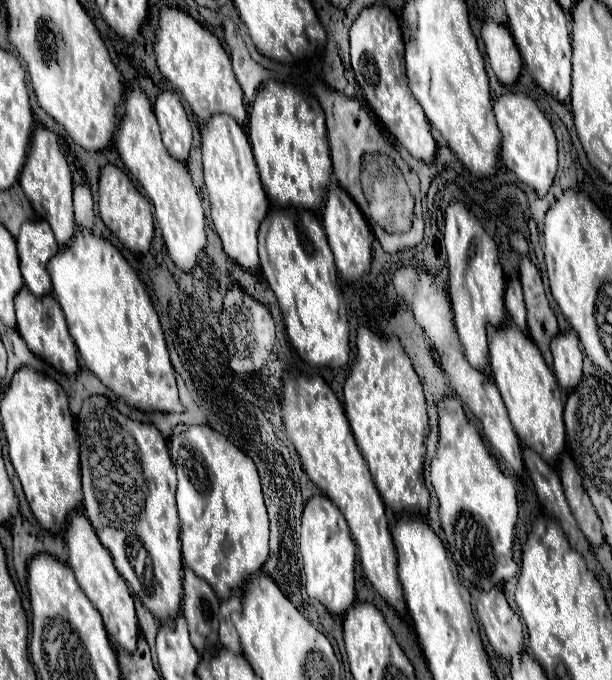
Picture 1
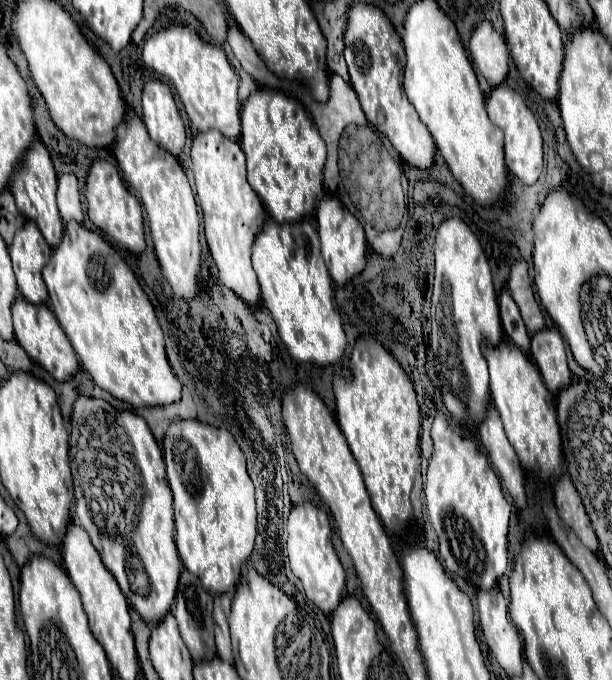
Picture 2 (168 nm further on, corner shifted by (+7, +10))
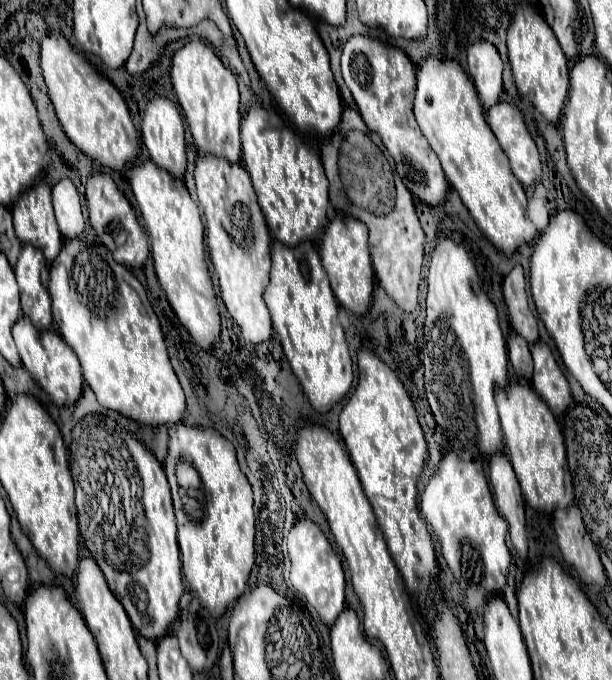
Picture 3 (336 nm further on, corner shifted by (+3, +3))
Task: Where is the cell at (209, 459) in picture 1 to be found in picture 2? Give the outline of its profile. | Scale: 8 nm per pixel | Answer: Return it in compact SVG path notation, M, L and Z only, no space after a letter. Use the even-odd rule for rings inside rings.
M172 420L162 446L174 494L178 554L186 570L198 576L208 592L232 592L256 538L256 498L246 472L246 456L228 430L198 420Z

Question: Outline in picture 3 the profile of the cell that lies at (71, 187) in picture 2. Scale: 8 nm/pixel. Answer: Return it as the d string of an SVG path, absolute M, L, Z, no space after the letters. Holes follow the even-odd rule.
M62 179L52 187L52 205L58 229L64 239L74 239L84 231L80 197L70 179Z

